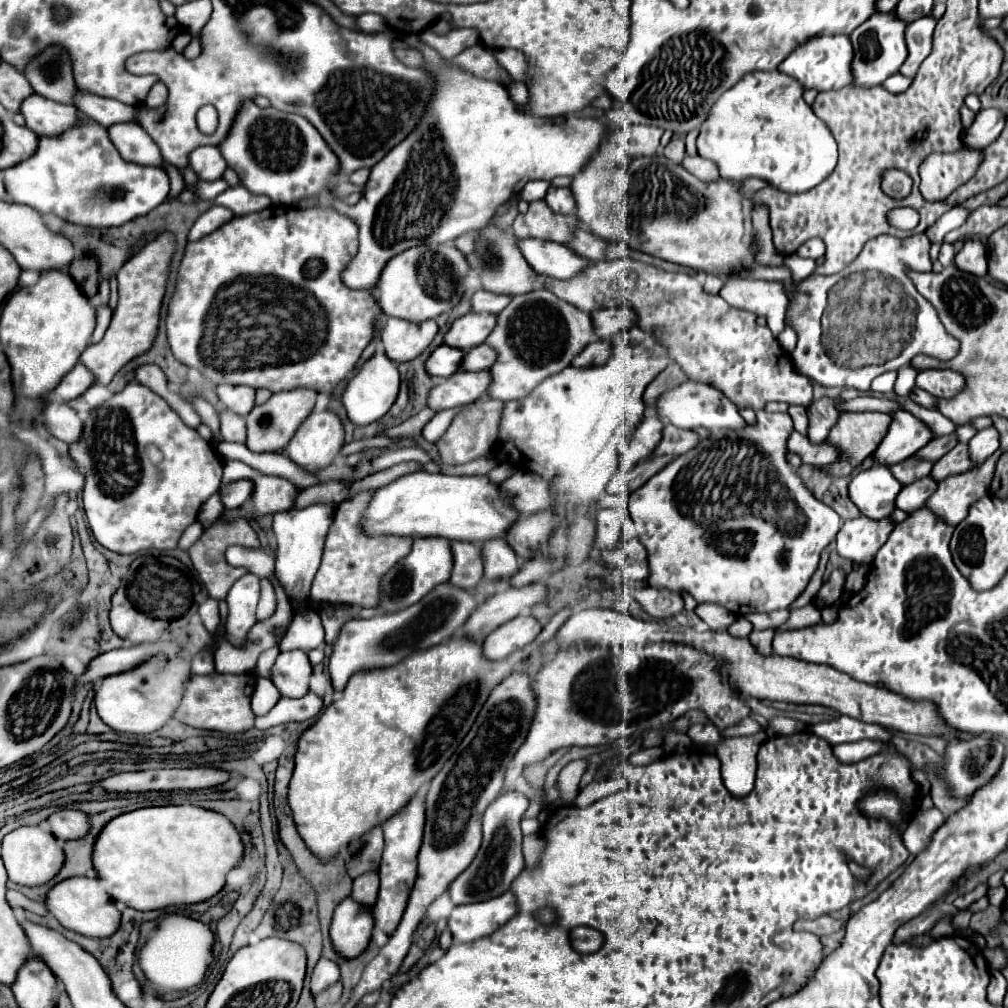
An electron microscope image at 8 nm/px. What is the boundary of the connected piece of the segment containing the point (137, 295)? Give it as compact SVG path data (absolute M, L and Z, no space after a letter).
M158 237L150 241L142 251L138 251L122 269L118 271L118 305L112 315L112 323L100 343L90 345L80 361L96 375L96 385L108 385L110 379L134 357L146 353L158 337L160 309L168 285L172 255L176 251L174 237Z

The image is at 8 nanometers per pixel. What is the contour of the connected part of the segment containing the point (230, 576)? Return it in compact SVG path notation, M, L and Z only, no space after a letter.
M234 519L232 523L224 523L224 521L216 521L214 525L210 525L208 529L204 529L204 533L200 535L200 539L188 549L190 559L194 563L194 569L198 571L202 583L206 585L208 593L212 599L226 599L226 593L230 591L230 587L234 585L236 579L240 579L244 573L248 573L246 569L238 569L226 563L224 559L224 551L230 545L244 545L244 547L258 547L260 541L256 537L256 531L250 527L250 523L246 519Z

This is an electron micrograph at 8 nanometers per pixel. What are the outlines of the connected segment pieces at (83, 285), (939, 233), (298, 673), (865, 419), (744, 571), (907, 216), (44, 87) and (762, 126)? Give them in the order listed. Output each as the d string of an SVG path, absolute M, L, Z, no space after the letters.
M86 255L84 259L72 261L70 265L70 277L76 281L78 289L92 299L98 293L98 263L94 257Z
M954 207L950 209L948 213L944 213L936 223L934 223L934 231L926 231L926 237L932 241L932 243L942 243L944 241L944 235L956 227L960 227L966 217L968 217L968 209L962 209L962 207Z
M282 651L270 669L270 679L282 697L302 697L308 691L312 665L304 651Z
M878 411L842 413L830 429L826 441L834 441L834 445L846 453L846 461L838 461L834 469L820 471L834 473L834 477L850 477L862 463L862 457L870 455L878 447L890 421L890 415Z
M758 411L758 425L746 427L744 431L714 431L708 439L702 439L694 449L674 459L670 465L666 465L662 471L658 471L654 477L650 477L640 489L636 489L630 497L630 515L634 519L638 539L648 551L648 565L650 565L650 587L656 589L670 589L672 593L690 593L698 603L714 603L726 607L730 613L744 615L752 611L776 611L776 609L788 609L790 603L806 589L808 581L818 569L822 551L836 539L836 533L842 525L840 515L824 505L822 501L814 499L814 495L804 487L804 483L798 479L796 471L786 461L786 439L792 431L792 419L788 413L768 413Z
M897 207L892 209L888 215L890 224L897 228L913 229L918 223L920 216L918 212L910 207Z
M48 45L44 51L32 57L22 73L38 95L60 103L72 103L76 83L70 55L62 45Z
M780 71L748 73L714 103L696 139L698 155L714 161L722 179L758 177L786 193L812 189L832 173L838 151L828 127L804 103L802 91L796 79Z

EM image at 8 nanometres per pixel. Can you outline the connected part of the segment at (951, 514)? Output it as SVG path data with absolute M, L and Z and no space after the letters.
M996 451L984 465L978 469L970 469L966 473L950 475L942 481L938 481L938 487L934 495L930 495L930 501L926 501L926 509L932 509L932 513L946 521L948 525L958 525L966 515L968 507L986 497L990 489L990 479L994 475L994 465L1000 451Z

